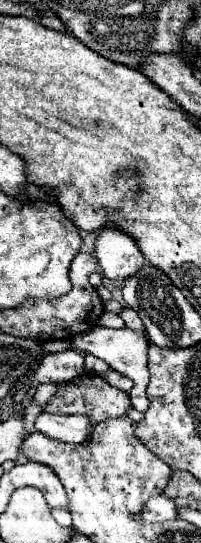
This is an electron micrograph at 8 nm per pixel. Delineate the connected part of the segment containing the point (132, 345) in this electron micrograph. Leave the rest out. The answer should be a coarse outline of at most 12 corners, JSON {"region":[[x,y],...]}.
{"region":[[94,327],[70,349],[130,377],[134,409],[146,411],[146,333]]}

